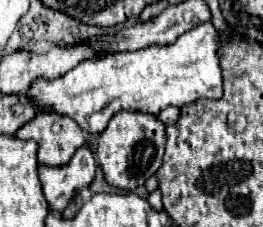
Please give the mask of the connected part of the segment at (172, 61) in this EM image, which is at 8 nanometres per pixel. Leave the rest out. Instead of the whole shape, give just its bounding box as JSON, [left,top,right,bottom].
[29,24,223,134]

